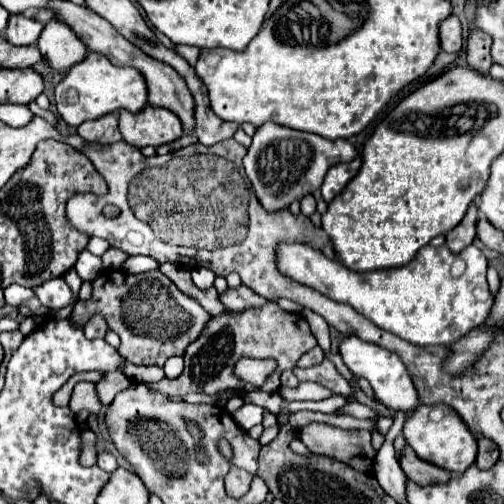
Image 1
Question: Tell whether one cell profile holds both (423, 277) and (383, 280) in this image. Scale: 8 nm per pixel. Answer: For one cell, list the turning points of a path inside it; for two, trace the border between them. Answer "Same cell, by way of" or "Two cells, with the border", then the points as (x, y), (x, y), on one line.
Same cell, by way of (405, 281)

